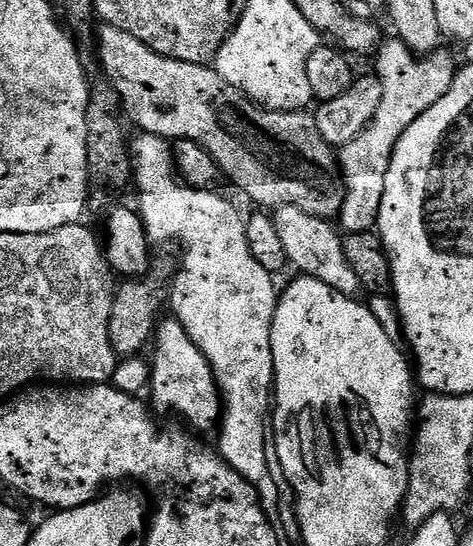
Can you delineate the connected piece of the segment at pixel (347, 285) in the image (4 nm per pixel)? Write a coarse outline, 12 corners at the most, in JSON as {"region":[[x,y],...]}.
{"region":[[296,207],[273,218],[287,262],[342,295],[360,294],[340,232]]}

